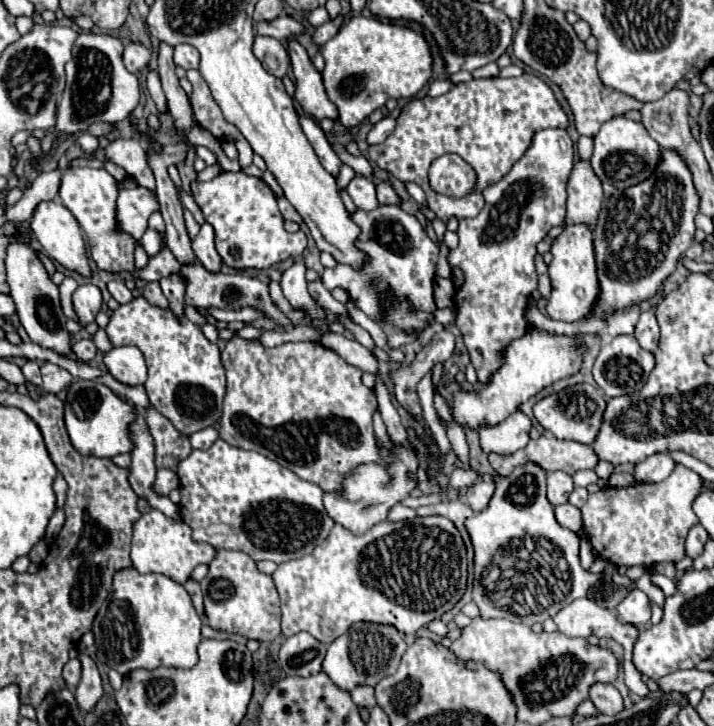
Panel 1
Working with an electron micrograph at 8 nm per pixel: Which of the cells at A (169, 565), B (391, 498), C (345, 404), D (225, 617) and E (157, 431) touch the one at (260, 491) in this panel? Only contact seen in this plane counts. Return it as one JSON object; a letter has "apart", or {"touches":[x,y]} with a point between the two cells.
{"A":{"touches":[195,540]},"B":{"touches":[326,509]},"C":{"touches":[276,462]},"D":{"touches":[239,550]},"E":{"touches":[183,460]}}

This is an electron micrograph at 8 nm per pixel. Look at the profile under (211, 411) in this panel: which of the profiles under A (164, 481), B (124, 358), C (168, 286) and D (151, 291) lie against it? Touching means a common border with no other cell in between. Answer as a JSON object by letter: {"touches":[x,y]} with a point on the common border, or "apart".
{"A":"apart","B":{"touches":[142,354]},"C":{"touches":[175,316]},"D":{"touches":[152,304]}}

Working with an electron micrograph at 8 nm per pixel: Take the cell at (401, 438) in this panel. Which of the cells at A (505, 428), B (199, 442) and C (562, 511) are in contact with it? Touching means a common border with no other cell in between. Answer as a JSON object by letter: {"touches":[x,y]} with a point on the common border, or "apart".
{"A":"apart","B":"apart","C":"apart"}

